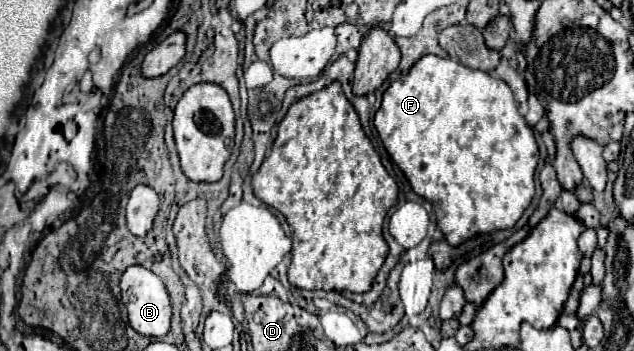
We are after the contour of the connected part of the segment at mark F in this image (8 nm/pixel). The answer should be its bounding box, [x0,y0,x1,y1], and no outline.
[373,54,539,246]

